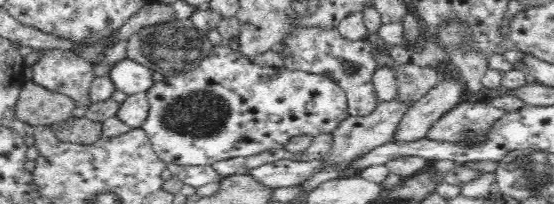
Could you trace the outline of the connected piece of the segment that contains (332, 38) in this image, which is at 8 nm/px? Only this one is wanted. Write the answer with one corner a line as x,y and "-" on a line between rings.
298,27
295,31
292,31
289,34
285,43
286,49
283,51
285,58
294,58
294,60
296,60
296,64
298,64
298,68
294,68
294,66
292,66
292,70
304,70
312,72
312,74
324,75
325,78
330,78
335,83
338,83
338,86
342,87
342,90
347,96
347,105
349,106
350,115
364,116
370,114
378,106
380,100
372,80
378,65
374,56
370,53
374,46
367,40
348,40
339,33
337,28
322,30
318,27

